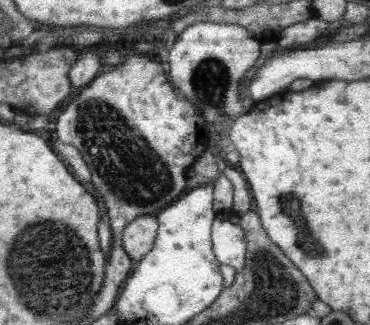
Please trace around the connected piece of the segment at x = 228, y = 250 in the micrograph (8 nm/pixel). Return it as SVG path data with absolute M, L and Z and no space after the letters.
M223 210L216 214L212 224L212 250L217 261L236 272L246 266L247 242L240 226L241 214Z

